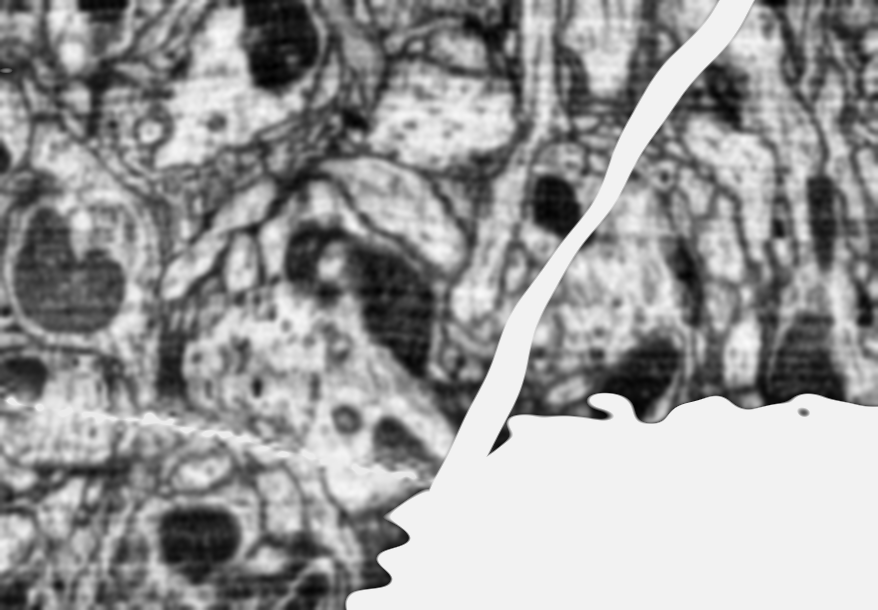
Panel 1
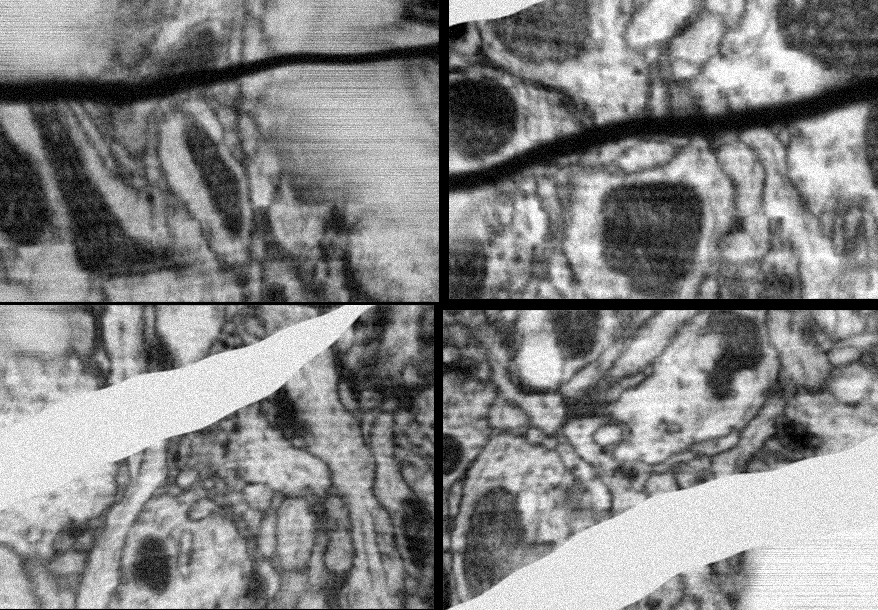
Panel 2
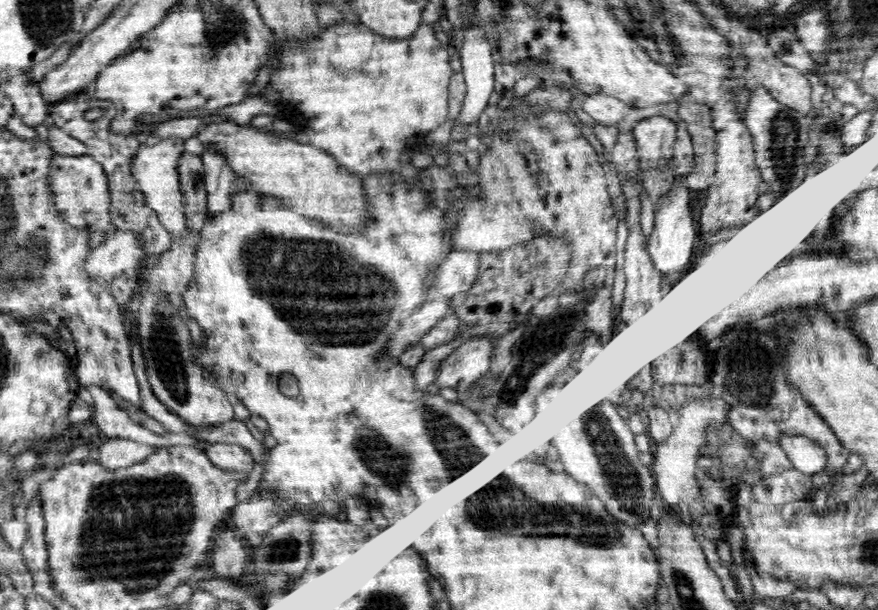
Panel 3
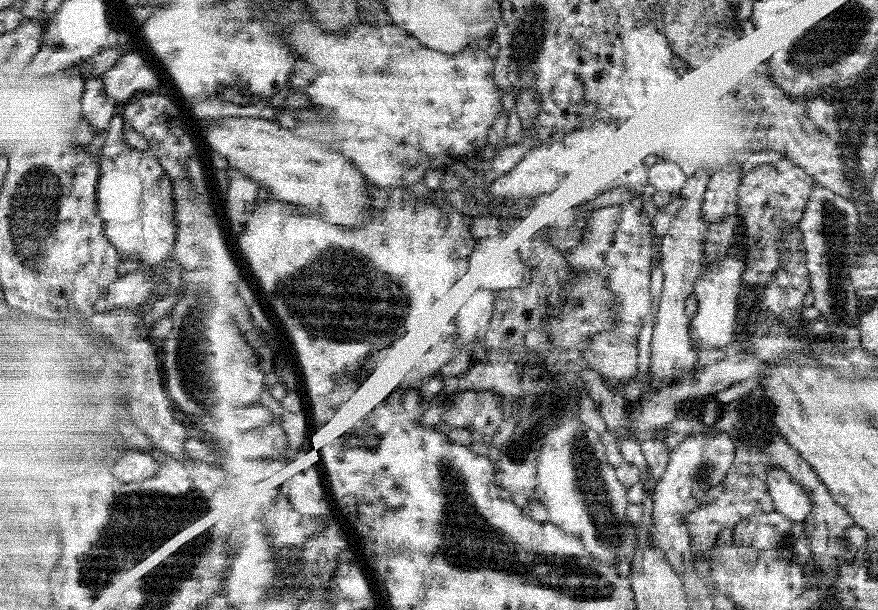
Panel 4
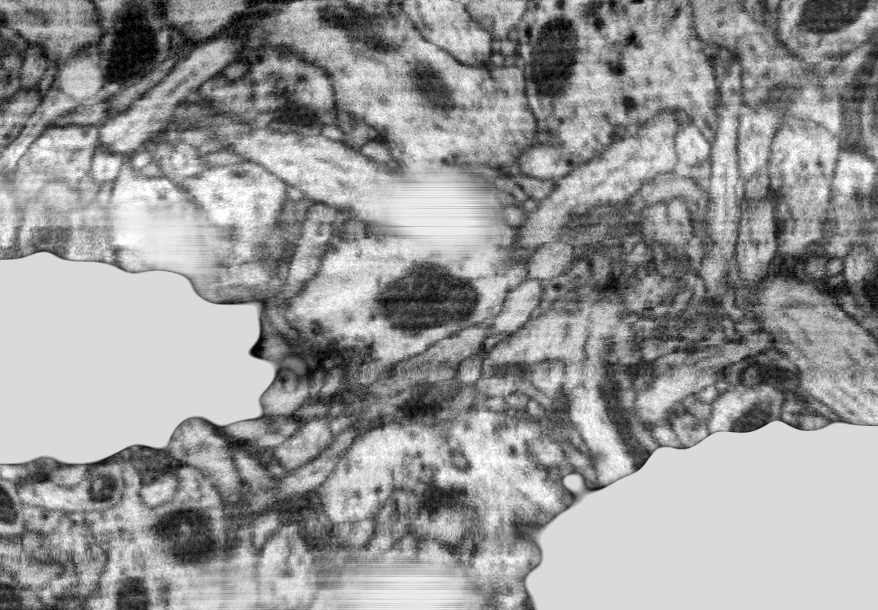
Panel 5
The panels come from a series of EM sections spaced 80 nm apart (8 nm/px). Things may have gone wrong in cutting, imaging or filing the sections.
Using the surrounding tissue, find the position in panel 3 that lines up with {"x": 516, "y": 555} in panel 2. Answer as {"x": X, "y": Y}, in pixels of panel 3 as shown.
{"x": 18, "y": 241}

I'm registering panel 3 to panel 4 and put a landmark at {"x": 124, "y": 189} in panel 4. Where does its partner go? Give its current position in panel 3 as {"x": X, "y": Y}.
{"x": 67, "y": 181}

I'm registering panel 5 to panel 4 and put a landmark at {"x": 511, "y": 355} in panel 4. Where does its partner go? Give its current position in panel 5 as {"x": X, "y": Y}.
{"x": 556, "y": 330}

